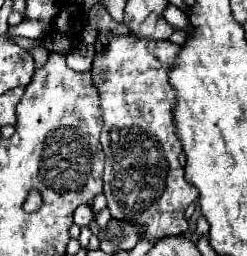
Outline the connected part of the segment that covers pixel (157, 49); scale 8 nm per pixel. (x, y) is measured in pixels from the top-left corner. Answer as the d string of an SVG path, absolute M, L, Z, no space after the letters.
M118 36L112 38L102 54L96 54L90 70L96 88L102 92L104 128L100 144L106 154L104 196L108 200L108 210L112 218L140 226L142 240L158 240L170 234L184 234L188 230L186 210L192 202L198 200L198 190L184 180L184 168L178 162L182 142L174 124L176 90L168 80L168 72L176 64L180 48L180 44L174 44L170 40L154 42L134 36Z

